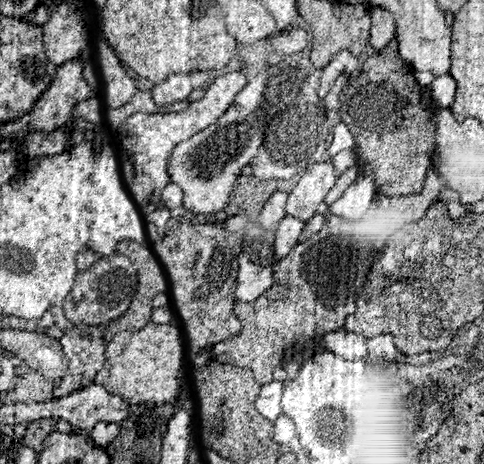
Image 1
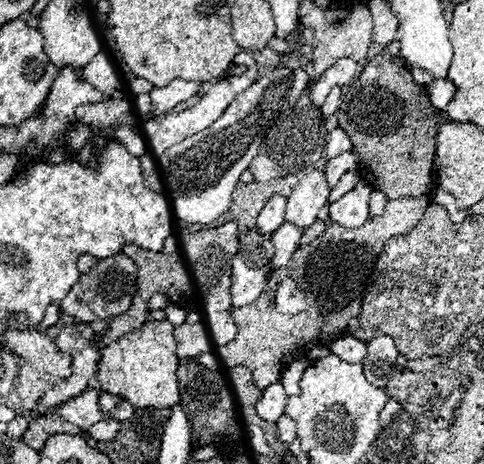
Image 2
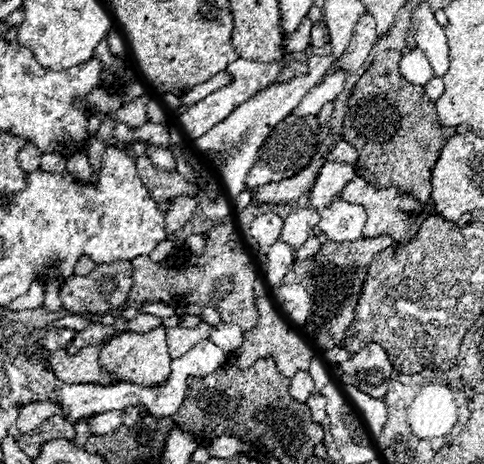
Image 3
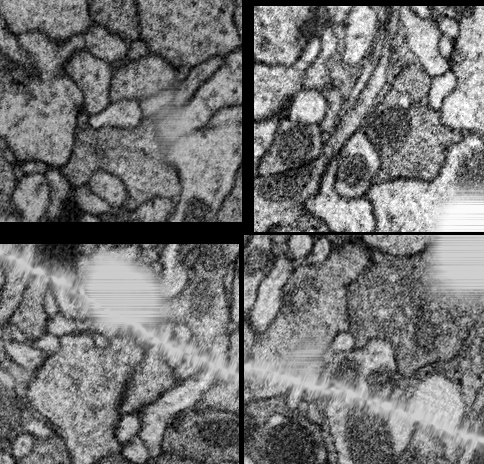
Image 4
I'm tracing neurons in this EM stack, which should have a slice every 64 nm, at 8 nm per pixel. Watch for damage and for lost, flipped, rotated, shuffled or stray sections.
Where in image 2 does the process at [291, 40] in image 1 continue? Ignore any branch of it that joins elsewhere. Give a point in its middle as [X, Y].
[279, 45]

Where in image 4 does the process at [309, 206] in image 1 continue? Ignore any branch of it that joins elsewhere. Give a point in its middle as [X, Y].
[300, 244]

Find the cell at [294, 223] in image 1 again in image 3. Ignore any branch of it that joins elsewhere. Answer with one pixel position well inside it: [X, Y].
[281, 257]

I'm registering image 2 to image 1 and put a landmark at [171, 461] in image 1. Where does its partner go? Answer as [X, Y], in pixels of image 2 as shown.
[167, 459]

